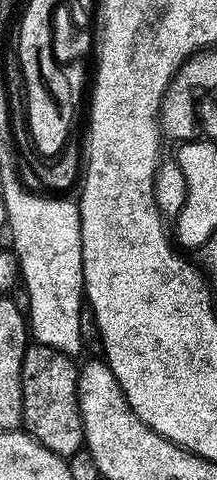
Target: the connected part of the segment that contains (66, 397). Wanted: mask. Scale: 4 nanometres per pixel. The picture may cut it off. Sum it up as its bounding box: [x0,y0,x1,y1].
[21,342,84,457]

